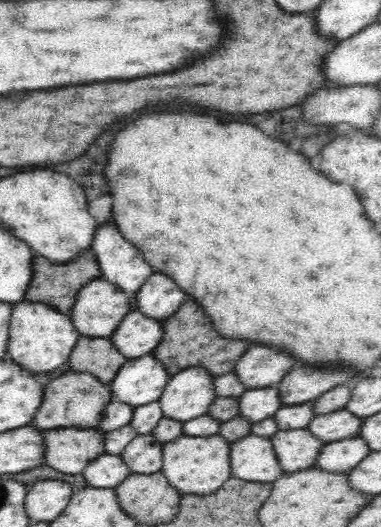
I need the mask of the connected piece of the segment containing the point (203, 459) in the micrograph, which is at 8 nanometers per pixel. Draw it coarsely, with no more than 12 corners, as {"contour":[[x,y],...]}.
{"contour":[[218,433],[161,446],[168,484],[214,494],[231,477],[230,443]]}

